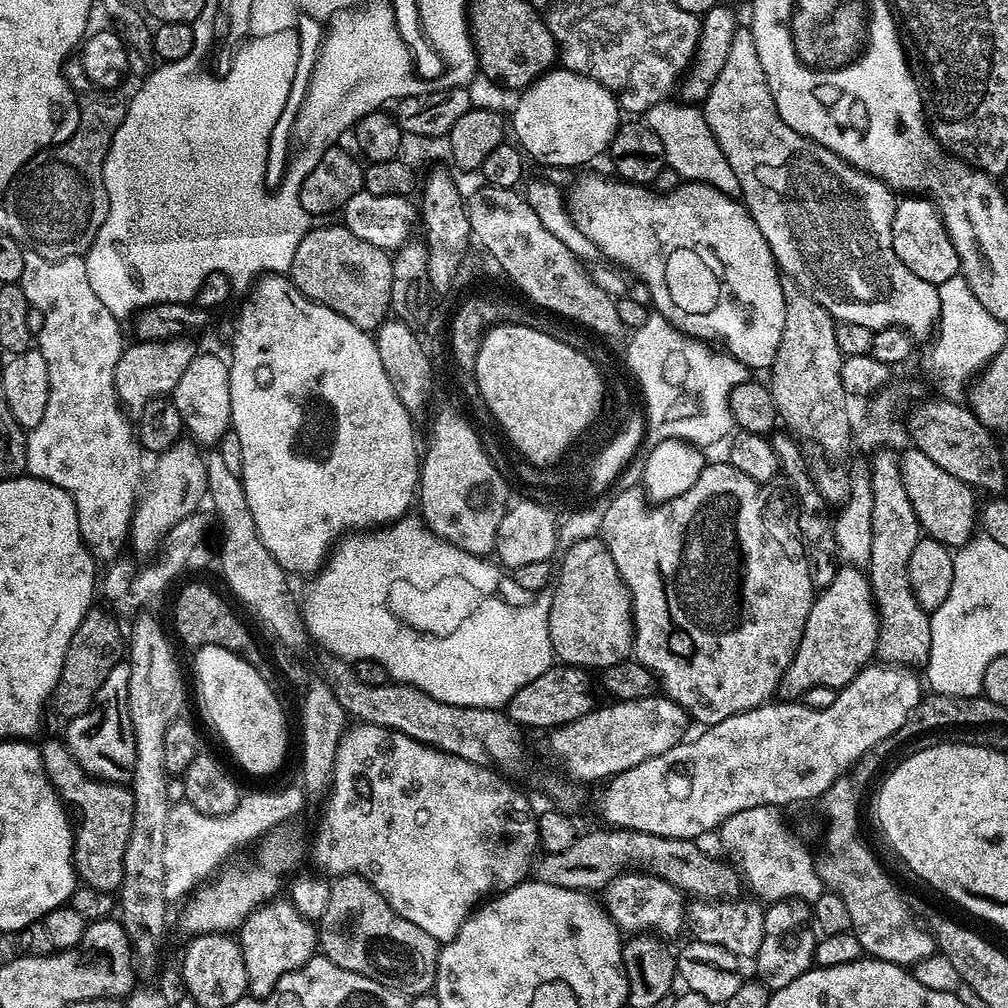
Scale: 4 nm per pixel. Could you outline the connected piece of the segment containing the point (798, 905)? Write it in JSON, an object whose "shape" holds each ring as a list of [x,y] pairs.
{"shape":[[[799,899],[778,900],[763,909],[764,933],[761,948],[756,952],[755,975],[761,984],[769,990],[775,990],[794,982],[809,968],[813,967],[816,955],[817,933],[812,922],[812,910],[807,903]]]}

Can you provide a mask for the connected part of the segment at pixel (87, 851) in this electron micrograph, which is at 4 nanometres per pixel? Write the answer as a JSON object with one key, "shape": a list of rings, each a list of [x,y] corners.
{"shape":[[[63,739],[48,740],[39,745],[42,766],[50,778],[50,782],[60,793],[65,805],[76,807],[80,815],[80,824],[74,828],[74,843],[72,845],[72,862],[76,865],[76,875],[85,885],[100,891],[115,893],[123,882],[123,855],[126,854],[127,839],[130,838],[131,815],[134,814],[134,798],[131,787],[122,784],[110,784],[106,780],[98,780],[89,776],[82,766],[72,757],[72,751]]]}

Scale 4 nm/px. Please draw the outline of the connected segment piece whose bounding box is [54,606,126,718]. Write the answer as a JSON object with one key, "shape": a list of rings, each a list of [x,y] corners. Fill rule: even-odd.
{"shape":[[[93,606],[89,608],[88,613],[82,618],[78,630],[74,630],[74,638],[70,638],[70,646],[66,650],[66,658],[62,666],[60,683],[56,685],[54,693],[54,705],[58,711],[64,715],[64,718],[81,716],[91,710],[96,703],[96,695],[100,692],[102,682],[106,682],[106,674],[118,663],[121,663],[126,656],[126,632],[120,629],[120,624],[104,608]]]}

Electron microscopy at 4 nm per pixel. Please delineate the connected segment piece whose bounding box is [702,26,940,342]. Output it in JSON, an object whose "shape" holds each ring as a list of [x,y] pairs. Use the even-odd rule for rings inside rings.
{"shape":[[[737,27],[734,42],[730,42],[730,54],[726,54],[726,66],[722,66],[722,74],[718,74],[710,94],[702,101],[702,111],[714,138],[718,142],[718,146],[722,150],[722,154],[726,154],[726,162],[730,162],[730,167],[734,169],[734,174],[738,178],[740,196],[744,207],[754,218],[758,230],[762,230],[762,238],[766,238],[781,273],[787,279],[794,281],[802,290],[806,290],[806,294],[813,296],[837,321],[858,323],[873,330],[878,328],[903,328],[916,342],[924,339],[927,341],[933,335],[940,318],[940,289],[933,281],[918,278],[918,274],[914,270],[906,270],[906,266],[902,266],[900,256],[894,254],[892,215],[896,209],[897,197],[894,195],[893,189],[889,188],[883,180],[877,180],[876,177],[861,172],[853,164],[846,163],[838,154],[834,154],[826,146],[815,144],[810,138],[790,130],[790,126],[786,126],[786,122],[782,122],[782,118],[774,106],[770,86],[766,82],[762,62],[758,62],[758,50],[754,46],[754,34],[751,27]]]}

